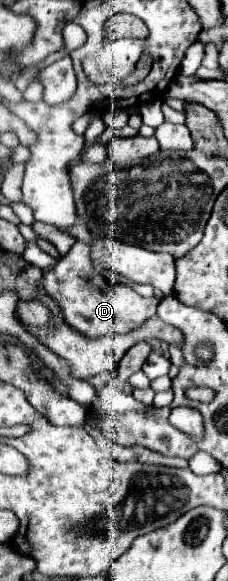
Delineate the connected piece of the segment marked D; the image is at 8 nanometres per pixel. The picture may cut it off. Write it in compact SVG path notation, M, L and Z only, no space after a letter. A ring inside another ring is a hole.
M78 242L70 248L66 256L62 256L54 266L44 270L42 276L44 292L58 304L64 320L72 330L78 330L86 338L102 338L106 334L128 334L130 330L142 326L156 314L158 300L142 298L130 286L110 284L104 276L96 274L90 262L90 246Z

